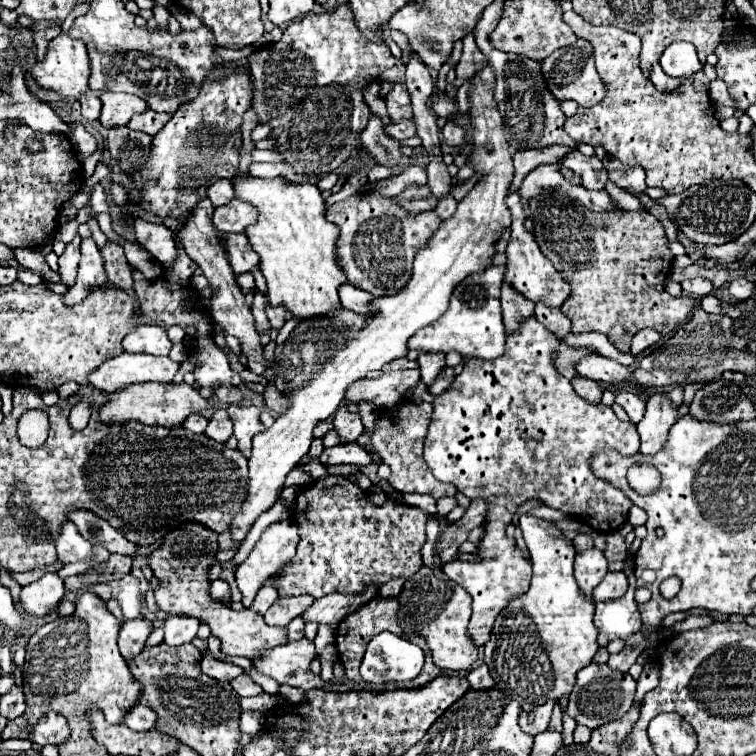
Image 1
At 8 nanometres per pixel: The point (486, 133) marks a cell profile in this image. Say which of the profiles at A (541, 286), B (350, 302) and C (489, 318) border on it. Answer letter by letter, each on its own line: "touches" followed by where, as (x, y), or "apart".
A: touches (509, 209)
B: touches (360, 313)
C: touches (448, 305)

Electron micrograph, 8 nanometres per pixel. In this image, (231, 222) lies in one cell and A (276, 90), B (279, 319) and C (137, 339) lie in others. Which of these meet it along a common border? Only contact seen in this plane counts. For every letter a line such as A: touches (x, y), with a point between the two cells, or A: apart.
A: apart
B: apart
C: apart

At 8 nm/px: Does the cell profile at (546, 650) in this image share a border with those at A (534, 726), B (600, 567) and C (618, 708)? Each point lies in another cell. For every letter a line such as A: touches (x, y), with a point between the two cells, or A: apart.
A: touches (539, 705)
B: touches (577, 581)
C: touches (575, 677)

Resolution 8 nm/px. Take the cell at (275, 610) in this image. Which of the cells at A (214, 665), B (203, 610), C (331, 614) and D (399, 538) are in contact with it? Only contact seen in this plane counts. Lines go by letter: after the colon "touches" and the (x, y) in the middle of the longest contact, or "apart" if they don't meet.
A: apart
B: touches (271, 625)
C: touches (306, 607)
D: touches (298, 595)

